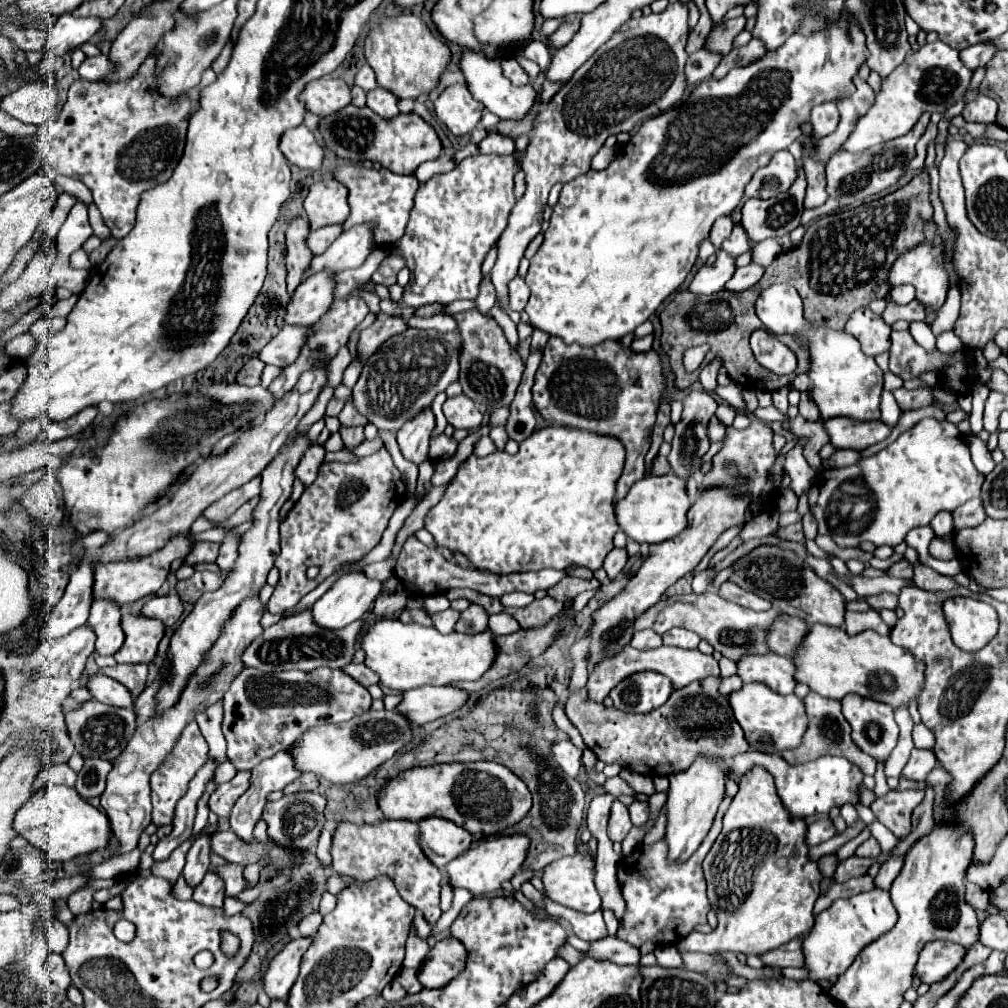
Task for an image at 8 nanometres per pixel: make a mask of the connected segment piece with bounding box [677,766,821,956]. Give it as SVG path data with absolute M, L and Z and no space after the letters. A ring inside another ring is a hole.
M755 766L745 772L739 780L739 792L723 816L723 830L703 862L707 894L711 908L717 912L719 926L711 934L691 932L677 948L683 952L743 952L759 956L813 928L813 904L821 894L821 872L815 862L807 860L809 848L805 844L805 828L805 820L791 820L773 788L773 776L763 766Z

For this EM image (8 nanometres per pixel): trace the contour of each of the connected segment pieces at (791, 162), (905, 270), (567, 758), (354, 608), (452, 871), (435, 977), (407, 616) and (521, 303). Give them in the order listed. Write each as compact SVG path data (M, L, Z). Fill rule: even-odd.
M781 150L771 158L767 166L759 168L753 174L751 182L745 186L745 196L765 200L775 194L783 194L791 188L795 178L797 178L797 162L787 150Z
M923 240L917 246L909 248L907 252L899 254L897 260L893 262L891 270L889 270L889 282L893 286L899 284L913 284L917 290L917 298L927 306L929 316L927 316L927 324L931 324L935 320L937 310L943 306L947 290L949 290L949 272L945 270L945 254L943 254L943 244L941 246L933 246L933 242Z
M569 740L557 742L557 744L553 744L551 754L553 754L553 758L557 760L557 764L559 764L567 774L571 774L573 778L579 776L579 770L581 770L581 766L583 766L583 762L581 762L581 754L583 754L583 752L581 752L577 746L573 746Z
M365 574L343 576L313 604L313 622L329 630L345 628L369 610L381 588L379 580L369 580Z
M525 834L485 838L483 842L475 844L471 850L463 852L459 858L451 860L445 866L449 884L453 888L467 888L473 894L473 898L481 898L483 894L489 894L489 892L497 892L503 888L505 882L509 882L519 872L519 868L525 862L527 850L529 850L529 842Z
M447 938L435 944L429 952L429 960L419 970L419 982L423 988L443 988L451 982L467 962L467 950L457 938Z
M405 608L405 610L399 614L399 620L401 620L401 622L417 622L417 624L423 624L423 626L431 626L431 618L423 612L423 608L419 608L419 610L409 610L409 608Z
M515 276L509 282L509 308L517 310L517 312L523 312L523 308L527 304L527 298L529 298L529 288L527 288L525 280L521 276Z

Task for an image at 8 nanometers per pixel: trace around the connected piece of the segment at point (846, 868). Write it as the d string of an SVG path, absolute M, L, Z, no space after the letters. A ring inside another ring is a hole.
M881 854L879 858L857 858L857 856L851 856L851 858L847 858L847 860L843 860L843 862L837 864L837 870L833 874L833 882L847 882L847 880L859 876L859 874L865 874L867 868L875 860L883 862L885 858L889 858L889 856L885 856L885 854Z

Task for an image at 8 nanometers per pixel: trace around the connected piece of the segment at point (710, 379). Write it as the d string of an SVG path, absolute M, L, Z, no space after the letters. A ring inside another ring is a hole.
M713 360L713 362L709 362L709 364L701 370L699 380L701 380L701 384L703 384L703 388L705 388L707 392L713 392L713 390L717 388L717 372L719 372L719 368L721 368L721 362L719 362L719 360Z

